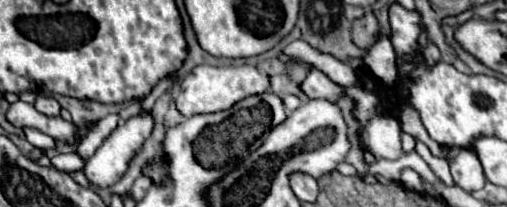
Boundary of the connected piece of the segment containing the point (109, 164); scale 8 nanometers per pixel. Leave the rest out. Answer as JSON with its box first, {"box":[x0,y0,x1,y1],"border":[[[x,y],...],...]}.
{"box":[82,112,154,190],"border":[[[142,112],[142,114],[138,114],[138,116],[128,118],[126,122],[118,124],[118,126],[110,132],[110,136],[102,142],[102,146],[94,152],[94,156],[90,156],[90,158],[84,162],[82,172],[86,174],[90,186],[92,186],[94,190],[98,190],[98,188],[110,188],[112,184],[116,184],[116,182],[126,174],[132,158],[140,152],[142,144],[148,140],[148,136],[152,134],[152,130],[154,130],[154,118],[152,118],[150,112]]]}

